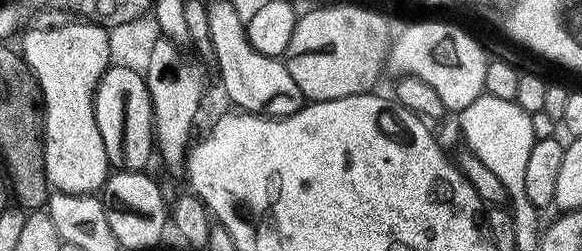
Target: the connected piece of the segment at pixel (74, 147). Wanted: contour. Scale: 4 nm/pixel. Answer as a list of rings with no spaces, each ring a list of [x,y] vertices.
[[[71,20],[66,26],[52,24],[43,30],[27,30],[20,35],[19,53],[33,71],[41,92],[45,116],[45,175],[54,191],[69,194],[96,195],[111,173],[107,148],[103,148],[103,136],[99,136],[99,124],[93,111],[93,96],[105,71],[111,65],[109,53],[109,30],[94,22]]]

